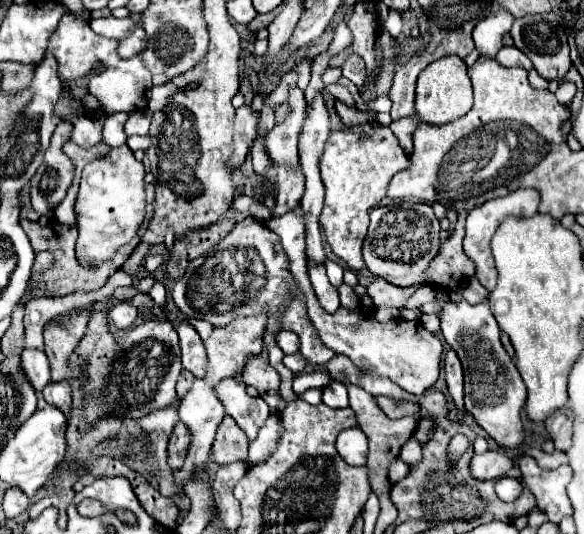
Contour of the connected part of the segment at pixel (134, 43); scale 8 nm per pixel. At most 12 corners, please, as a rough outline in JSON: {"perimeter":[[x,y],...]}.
{"perimeter":[[136,27],[118,43],[118,55],[128,59],[146,45],[146,33]]}

